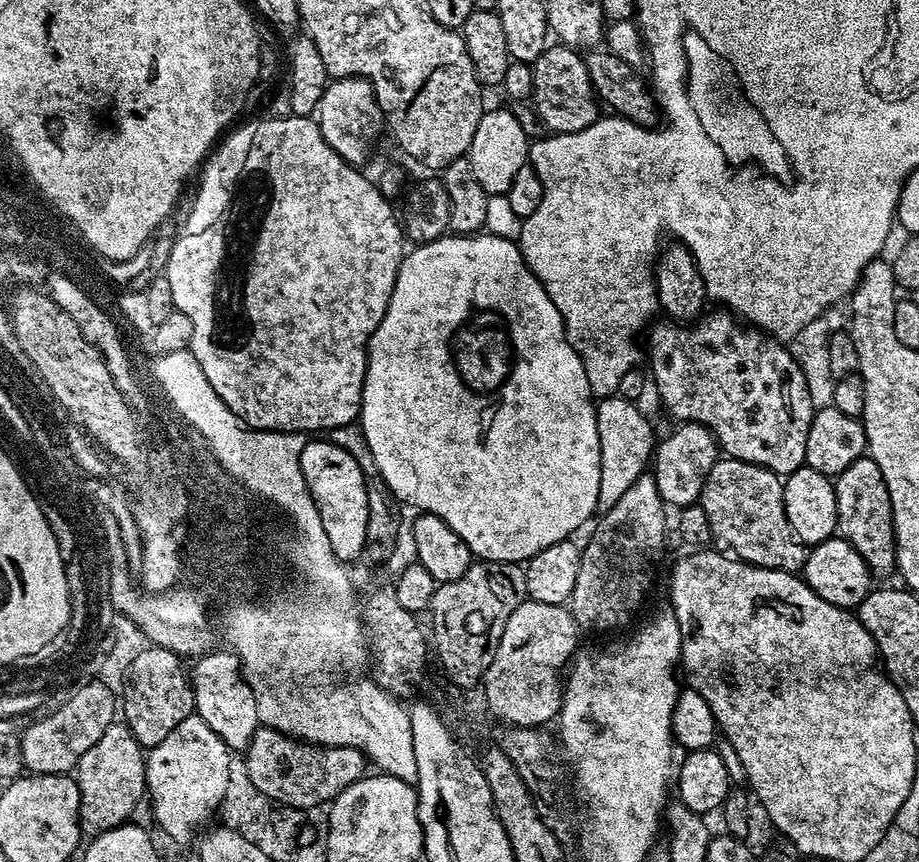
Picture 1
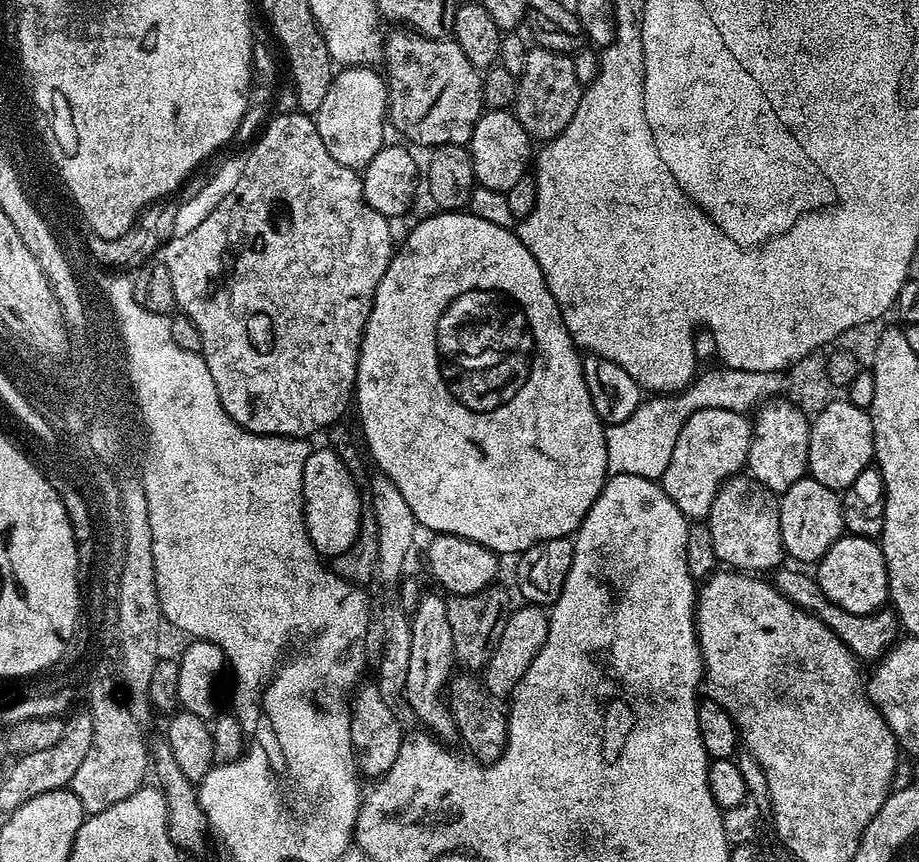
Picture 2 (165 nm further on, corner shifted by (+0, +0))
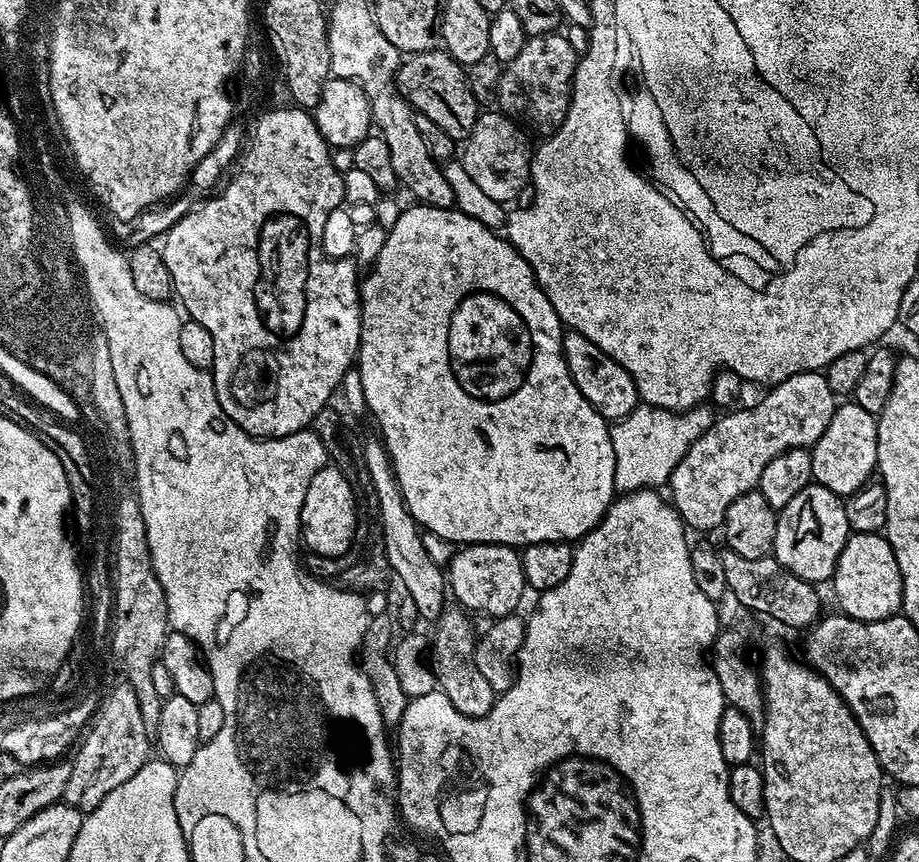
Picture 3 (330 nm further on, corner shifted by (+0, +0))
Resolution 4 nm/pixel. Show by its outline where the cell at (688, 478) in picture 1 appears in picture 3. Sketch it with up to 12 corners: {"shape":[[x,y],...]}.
{"shape":[[823,371],[725,411],[667,483],[693,533],[717,531],[766,465],[811,449],[838,398]]}

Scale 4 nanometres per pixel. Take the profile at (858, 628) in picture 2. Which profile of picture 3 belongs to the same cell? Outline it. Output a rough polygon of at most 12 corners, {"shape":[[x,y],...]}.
{"shape":[[721,551],[744,608],[788,628],[821,619],[817,585],[775,556]]}

